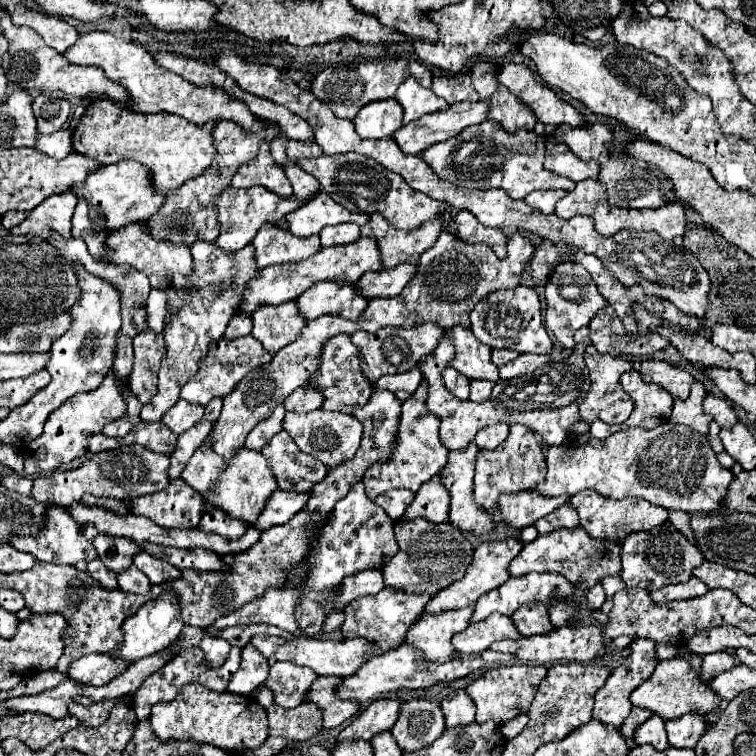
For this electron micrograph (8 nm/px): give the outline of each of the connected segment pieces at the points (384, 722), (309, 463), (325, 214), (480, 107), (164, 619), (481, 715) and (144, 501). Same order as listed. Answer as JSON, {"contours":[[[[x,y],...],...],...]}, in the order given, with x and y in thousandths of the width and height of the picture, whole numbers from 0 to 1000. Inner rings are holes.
{"contours":[[[[500,925],[487,933],[458,964],[450,967],[447,980],[455,978],[484,978],[489,980],[497,970],[519,964],[529,946],[532,925]]],[[[378,570],[365,573],[365,578],[349,589],[347,599],[354,607],[368,647],[373,649],[405,652],[434,626],[434,618],[426,610],[418,610],[415,604],[407,604],[407,599],[399,599]]],[[[431,255],[418,258],[413,266],[407,266],[405,271],[399,271],[397,276],[392,276],[389,282],[381,284],[384,308],[392,313],[421,311],[426,306],[426,300],[431,300],[431,298],[450,298],[450,295],[460,295],[460,292],[471,292],[474,298],[481,298],[481,295],[487,295],[487,290],[489,290],[489,284],[466,282],[466,279],[455,276],[452,271],[447,271]]],[[[632,131],[630,136],[619,136],[619,134],[611,134],[611,136],[601,136],[595,139],[593,144],[587,144],[587,149],[569,149],[566,155],[561,157],[553,157],[548,163],[540,163],[534,168],[529,168],[524,176],[521,176],[521,187],[529,192],[532,202],[540,202],[540,205],[553,205],[558,202],[561,197],[566,197],[569,192],[579,189],[579,187],[590,187],[595,181],[603,181],[606,176],[611,176],[616,168],[622,165],[632,165],[638,160],[646,160],[646,144],[648,144],[648,134],[646,131]]],[[[214,784],[209,792],[201,792],[196,798],[188,800],[188,806],[169,816],[169,821],[161,824],[161,840],[164,840],[164,848],[156,858],[151,858],[148,864],[143,864],[146,869],[153,869],[153,872],[164,872],[167,877],[177,877],[188,869],[196,869],[196,866],[204,866],[220,856],[225,856],[228,851],[233,851],[238,835],[243,829],[243,821],[238,816],[238,803],[233,803],[233,790],[228,790],[228,784]]],[[[693,877],[661,880],[656,885],[643,888],[638,896],[632,896],[630,901],[624,901],[616,909],[619,922],[630,933],[630,956],[640,956],[640,954],[651,951],[659,959],[667,959],[675,951],[685,948],[688,943],[696,943],[701,930],[706,927],[709,909],[720,896],[722,896],[722,885],[720,882],[706,882],[706,880],[693,880]]],[[[230,634],[225,636],[225,644],[212,652],[175,663],[175,679],[190,681],[220,700],[257,700],[270,676],[270,660],[251,642],[243,642],[243,634]]]]}

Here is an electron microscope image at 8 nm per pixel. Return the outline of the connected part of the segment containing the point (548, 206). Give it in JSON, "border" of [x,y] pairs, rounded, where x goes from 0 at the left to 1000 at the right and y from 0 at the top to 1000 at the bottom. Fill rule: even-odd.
{"border":[[[725,250],[725,253],[704,253],[693,266],[706,274],[714,276],[717,282],[733,282],[735,269],[749,258],[749,253],[743,250]]]}

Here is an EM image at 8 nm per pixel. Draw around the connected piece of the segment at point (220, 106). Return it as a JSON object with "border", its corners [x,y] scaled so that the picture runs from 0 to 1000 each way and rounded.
{"border":[[[122,41],[122,44],[111,44],[103,49],[101,60],[95,60],[93,65],[85,67],[85,75],[93,83],[103,83],[103,86],[127,86],[135,89],[140,102],[159,110],[167,123],[169,123],[169,136],[167,142],[180,147],[180,149],[209,149],[209,147],[220,147],[235,155],[243,155],[246,160],[257,163],[257,165],[272,165],[272,163],[288,163],[288,160],[310,160],[315,163],[323,173],[331,176],[341,176],[344,171],[352,171],[328,144],[328,139],[323,139],[315,131],[307,131],[304,123],[299,123],[291,115],[280,115],[280,112],[270,112],[270,115],[259,115],[257,110],[241,104],[238,99],[228,97],[228,94],[217,94],[212,91],[204,81],[201,73],[180,60],[180,57],[167,57],[146,44],[132,44],[132,41]]]}

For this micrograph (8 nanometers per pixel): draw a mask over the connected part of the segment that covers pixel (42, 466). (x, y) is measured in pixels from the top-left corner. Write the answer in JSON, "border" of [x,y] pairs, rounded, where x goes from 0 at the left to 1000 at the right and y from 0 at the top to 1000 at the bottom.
{"border":[[[143,493],[143,499],[130,515],[124,515],[122,520],[101,522],[95,525],[95,530],[79,536],[74,544],[66,546],[58,562],[58,573],[37,589],[37,602],[32,602],[32,626],[42,631],[63,628],[79,620],[82,615],[90,615],[93,610],[114,602],[116,597],[114,581],[119,575],[135,573],[135,565],[143,557],[151,557],[153,552],[161,552],[161,549],[164,549],[164,530],[159,525],[159,512],[153,509],[153,501],[148,499],[148,493]]]}

